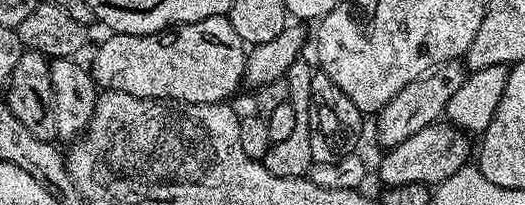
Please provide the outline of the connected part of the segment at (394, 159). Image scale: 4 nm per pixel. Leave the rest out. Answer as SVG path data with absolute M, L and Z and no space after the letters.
M439 120L434 122L428 128L420 128L416 136L408 136L404 144L396 144L385 151L382 163L378 166L378 178L383 183L383 187L403 186L404 184L424 184L431 188L439 186L448 176L460 172L460 168L467 165L472 158L472 146L470 150L470 139L465 130L458 129L457 126L451 125L449 121Z

